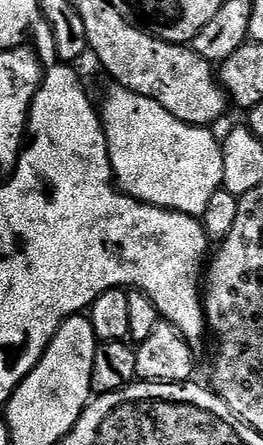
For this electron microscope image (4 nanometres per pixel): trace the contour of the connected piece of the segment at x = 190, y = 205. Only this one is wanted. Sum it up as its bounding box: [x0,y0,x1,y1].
[100,84,224,217]

